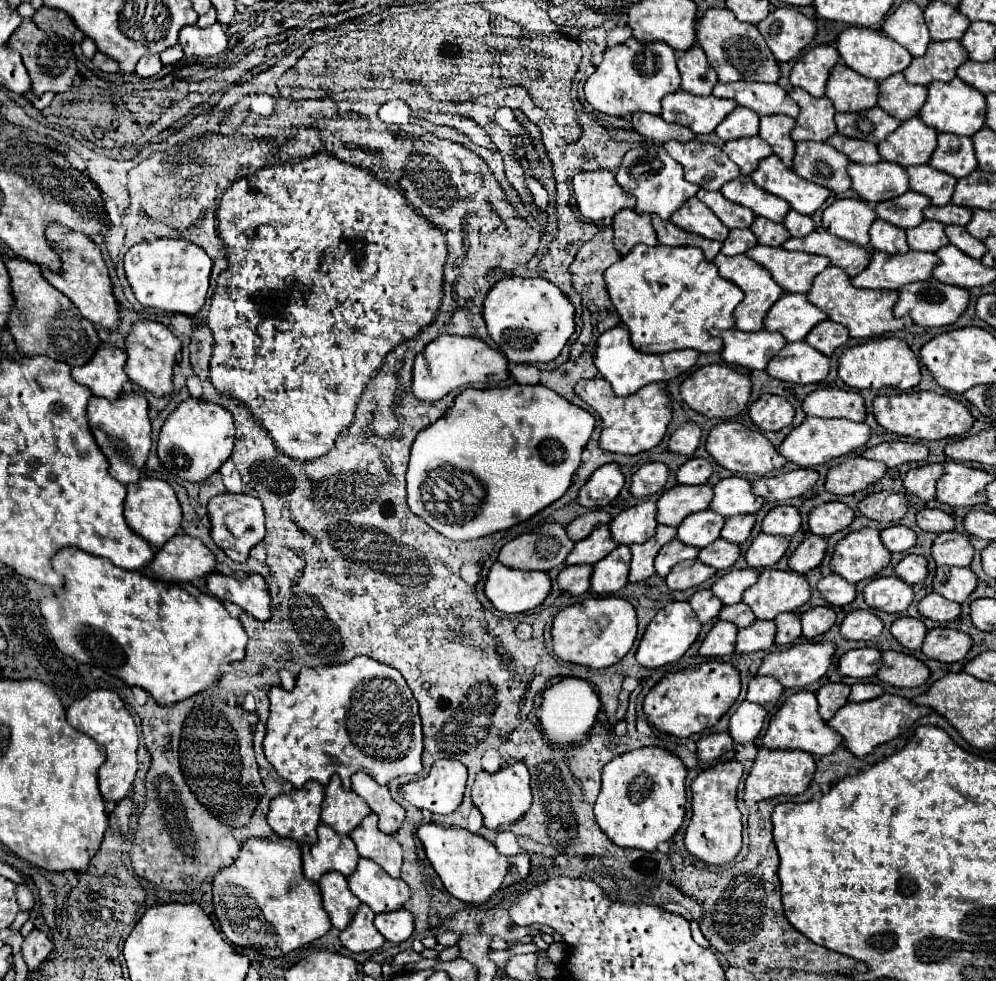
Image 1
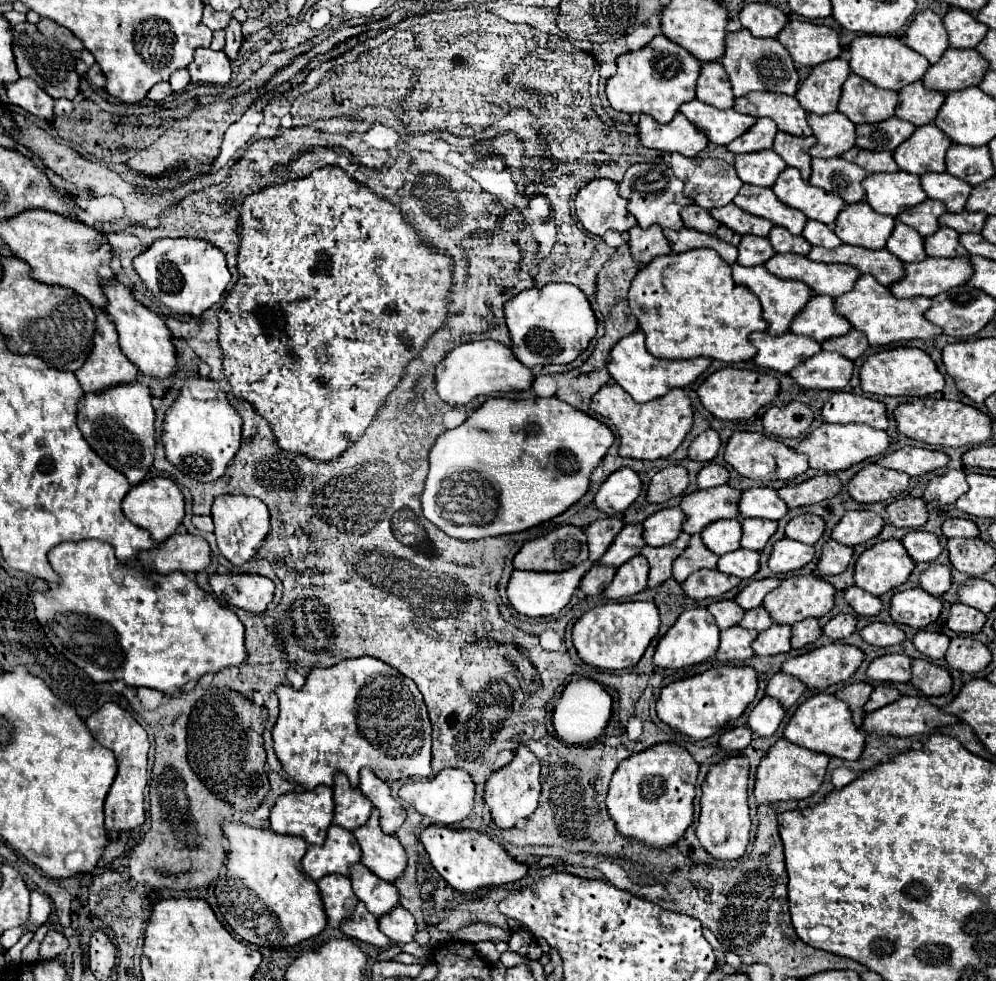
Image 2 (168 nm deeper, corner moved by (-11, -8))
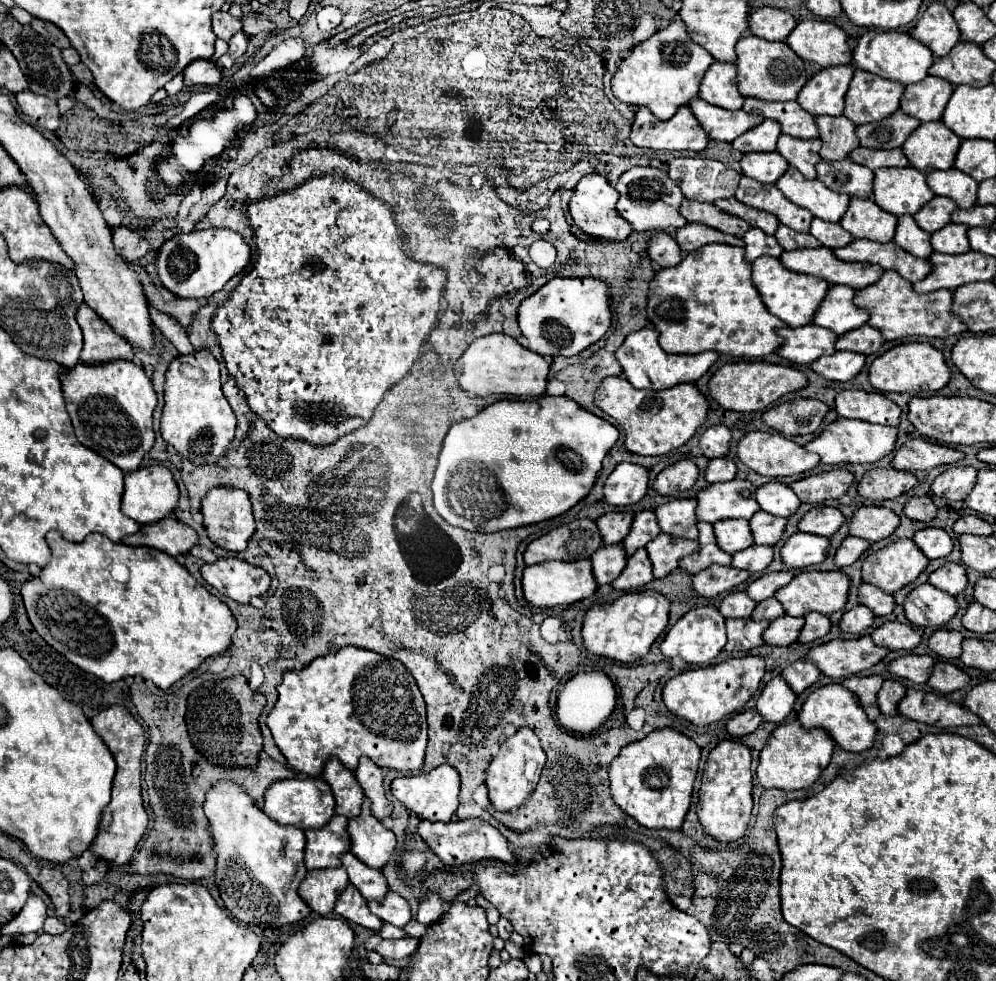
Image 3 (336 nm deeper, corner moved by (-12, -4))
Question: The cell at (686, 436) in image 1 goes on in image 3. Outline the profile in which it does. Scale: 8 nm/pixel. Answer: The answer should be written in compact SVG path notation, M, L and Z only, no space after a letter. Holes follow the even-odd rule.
M717 424L717 426L709 426L703 432L703 436L699 440L699 448L703 450L703 456L707 456L707 458L721 458L727 454L729 442L731 442L729 428L723 424Z

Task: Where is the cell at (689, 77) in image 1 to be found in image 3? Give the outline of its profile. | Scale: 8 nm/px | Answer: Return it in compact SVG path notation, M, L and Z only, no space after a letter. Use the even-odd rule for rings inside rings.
M713 62L713 66L705 72L699 98L713 106L721 106L727 110L739 110L743 106L743 96L735 86L735 66Z

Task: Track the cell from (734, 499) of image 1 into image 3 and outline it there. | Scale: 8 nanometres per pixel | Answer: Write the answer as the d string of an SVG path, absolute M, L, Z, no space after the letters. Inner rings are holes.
M769 482L757 488L757 504L763 512L787 518L797 510L801 502L789 486L781 482Z

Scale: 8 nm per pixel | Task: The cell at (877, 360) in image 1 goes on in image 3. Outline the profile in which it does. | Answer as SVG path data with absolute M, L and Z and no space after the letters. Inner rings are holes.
M905 342L877 356L869 368L869 382L879 392L937 392L949 382L949 368L939 350L925 342Z

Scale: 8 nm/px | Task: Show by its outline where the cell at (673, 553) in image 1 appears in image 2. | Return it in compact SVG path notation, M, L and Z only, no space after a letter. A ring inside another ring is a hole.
M694 534L690 546L682 552L680 558L674 560L674 578L676 582L682 584L694 570L716 568L716 564L718 564L718 556L704 546L700 534Z

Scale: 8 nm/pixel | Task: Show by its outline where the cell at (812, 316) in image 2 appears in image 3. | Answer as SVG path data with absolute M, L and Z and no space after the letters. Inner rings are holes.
M831 286L819 308L815 310L813 324L827 328L835 334L845 334L867 322L867 312L859 310L851 300L855 292L849 286Z

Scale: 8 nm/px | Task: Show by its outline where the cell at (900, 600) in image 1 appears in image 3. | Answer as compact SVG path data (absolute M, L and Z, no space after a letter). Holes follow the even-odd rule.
M929 582L909 592L903 602L903 608L907 620L913 626L929 626L929 628L943 626L959 610L953 596L949 596L943 590L937 590Z

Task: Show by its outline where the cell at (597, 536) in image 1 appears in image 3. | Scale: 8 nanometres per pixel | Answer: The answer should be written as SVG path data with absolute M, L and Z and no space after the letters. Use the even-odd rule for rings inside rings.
M643 510L633 518L631 524L631 532L627 534L627 538L623 540L623 550L627 556L631 556L635 550L645 548L647 542L651 542L657 534L659 534L659 526L657 526L657 518L653 510Z

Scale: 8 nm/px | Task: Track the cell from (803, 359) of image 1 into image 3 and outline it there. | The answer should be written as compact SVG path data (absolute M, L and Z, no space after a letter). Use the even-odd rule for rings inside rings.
M835 352L831 356L821 356L811 362L811 370L833 382L847 382L861 372L865 364L865 354L857 352Z

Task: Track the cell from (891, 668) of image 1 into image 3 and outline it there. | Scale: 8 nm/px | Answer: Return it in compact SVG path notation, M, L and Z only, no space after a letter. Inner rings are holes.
M935 662L933 666L933 672L927 680L929 688L941 692L941 694L949 694L949 692L955 692L959 688L963 688L965 684L969 682L969 676L957 668L955 664L949 664L949 662Z

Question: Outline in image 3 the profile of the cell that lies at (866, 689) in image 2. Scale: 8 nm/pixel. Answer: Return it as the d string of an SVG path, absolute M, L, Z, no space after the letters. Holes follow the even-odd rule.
M851 676L851 678L843 680L843 686L857 696L857 700L863 706L869 720L877 720L877 716L879 716L875 696L877 696L881 684L883 684L881 676Z

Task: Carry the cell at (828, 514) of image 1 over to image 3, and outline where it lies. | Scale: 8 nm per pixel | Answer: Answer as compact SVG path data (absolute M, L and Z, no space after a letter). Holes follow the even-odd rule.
M863 506L855 510L849 522L849 534L869 542L883 540L899 526L899 516L883 506Z

